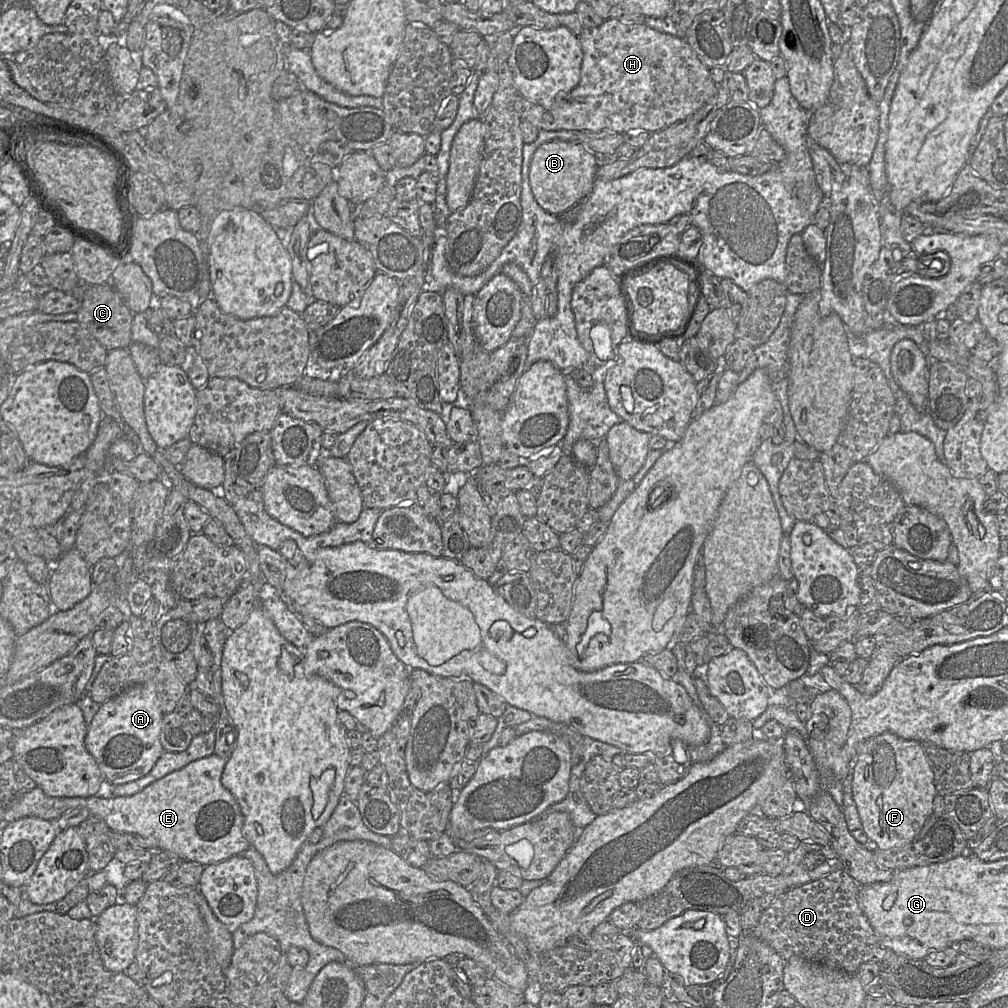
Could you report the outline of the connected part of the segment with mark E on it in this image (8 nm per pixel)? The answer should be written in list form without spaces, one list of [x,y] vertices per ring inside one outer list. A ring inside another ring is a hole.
[[[213,753],[169,773],[132,796],[51,797],[36,786],[17,796],[3,820],[13,822],[24,817],[57,820],[69,810],[85,807],[91,815],[101,818],[111,830],[136,833],[147,839],[155,838],[157,849],[173,852],[183,861],[207,866],[241,855],[250,847],[243,831],[241,808],[232,793],[221,783],[226,762],[227,759]]]

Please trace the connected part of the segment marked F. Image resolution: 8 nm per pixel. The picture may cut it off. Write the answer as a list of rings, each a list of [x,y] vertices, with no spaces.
[[[891,732],[865,740],[858,747],[851,778],[852,796],[862,829],[876,849],[900,847],[916,840],[916,836],[932,813],[934,798],[937,794],[933,771],[921,742],[905,740]]]

